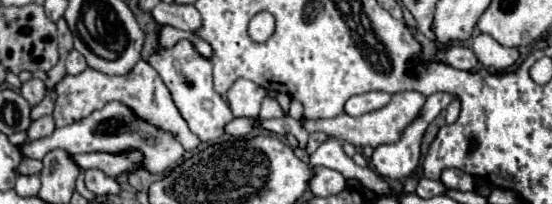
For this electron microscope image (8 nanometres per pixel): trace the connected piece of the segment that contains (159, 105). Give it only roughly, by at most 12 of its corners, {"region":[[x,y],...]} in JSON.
{"region":[[146,60],[124,76],[86,68],[56,84],[58,128],[120,102],[170,132],[200,140]]}

